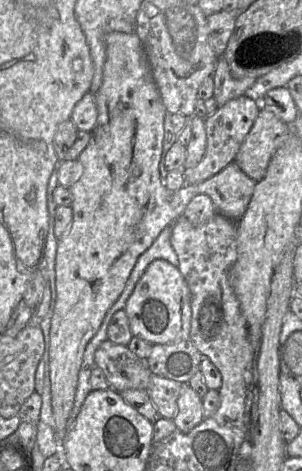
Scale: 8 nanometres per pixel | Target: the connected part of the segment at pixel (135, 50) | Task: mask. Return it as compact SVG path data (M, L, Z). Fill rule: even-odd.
M110 32L106 35L106 60L103 68L103 78L102 84L99 90L95 93L95 100L97 106L97 121L90 132L90 141L86 148L81 152L78 160L83 165L83 174L80 179L73 184L69 190L73 196L72 209L73 209L73 220L69 226L69 229L63 235L62 238L58 241L57 254L56 254L56 263L55 263L55 272L56 272L56 291L57 291L57 301L54 309L54 314L51 320L51 329L50 329L50 348L49 348L49 368L50 368L50 381L51 381L51 404L52 404L52 413L55 421L55 433L57 434L60 443L67 432L67 421L70 417L74 399L78 384L78 374L80 367L82 365L82 360L84 356L84 351L88 342L94 337L100 328L102 321L107 313L107 311L113 306L115 301L121 295L128 277L136 264L139 256L144 253L153 242L156 240L161 231L169 225L172 225L173 222L183 216L184 210L192 198L197 194L208 195L213 201L216 211L224 215L229 219L239 220L246 212L250 200L252 198L256 181L251 179L246 175L239 166L232 162L226 168L224 168L218 174L212 176L211 178L197 184L185 184L182 188L178 190L168 189L161 180L159 162L163 150L163 140L164 140L164 120L165 116L168 113L158 91L157 85L154 81L151 67L149 65L147 56L143 49L142 43L136 32L132 33L123 33L123 32Z

